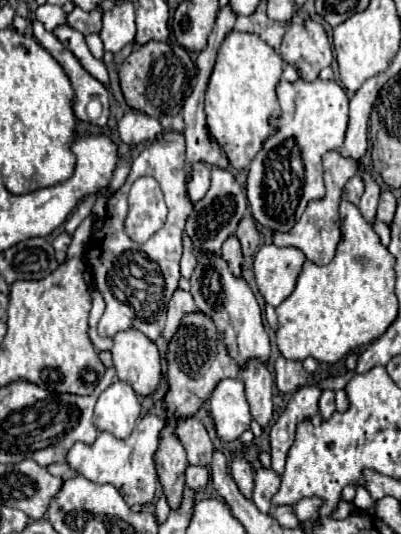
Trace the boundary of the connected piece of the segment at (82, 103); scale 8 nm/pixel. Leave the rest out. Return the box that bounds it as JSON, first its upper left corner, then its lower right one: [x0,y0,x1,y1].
[33,22,111,126]

